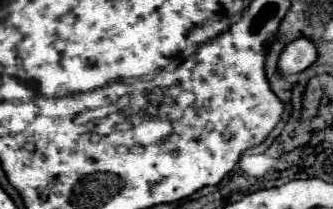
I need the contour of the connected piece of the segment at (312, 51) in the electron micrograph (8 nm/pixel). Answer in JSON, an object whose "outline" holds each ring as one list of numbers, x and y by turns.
{"outline":[[297,38,281,52,277,60,277,72,281,76,291,76,309,68,315,60,317,60,315,44,307,38]]}

